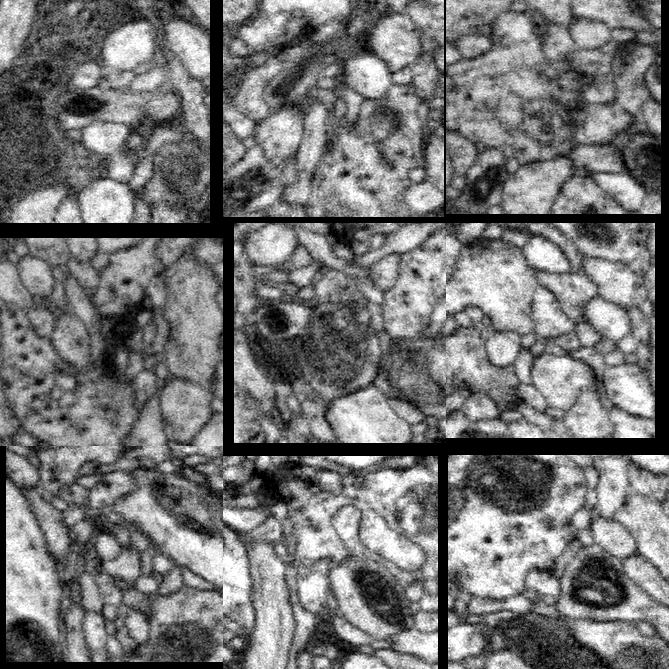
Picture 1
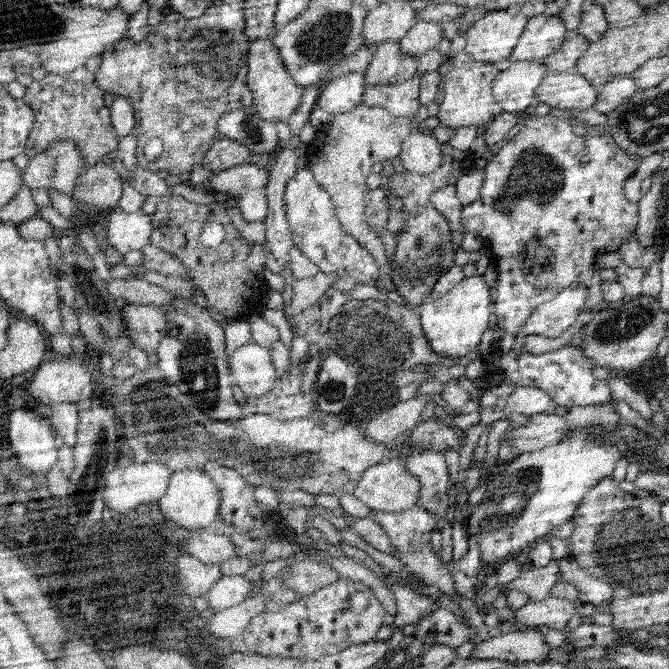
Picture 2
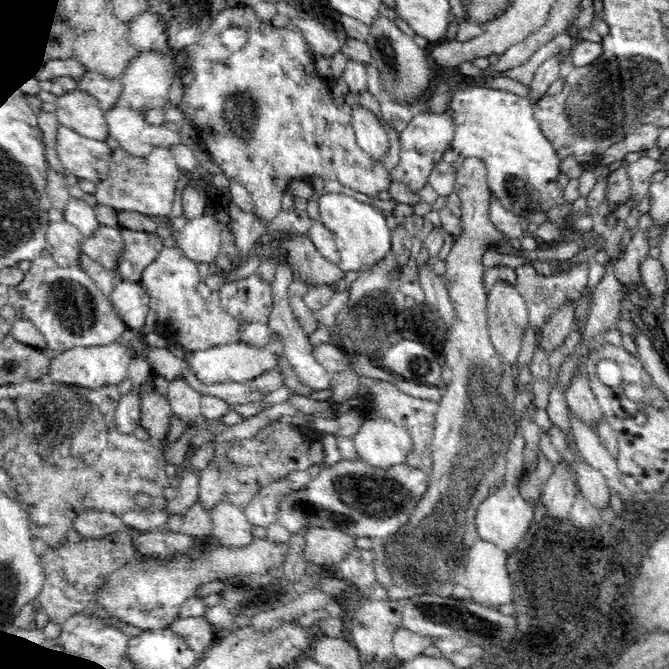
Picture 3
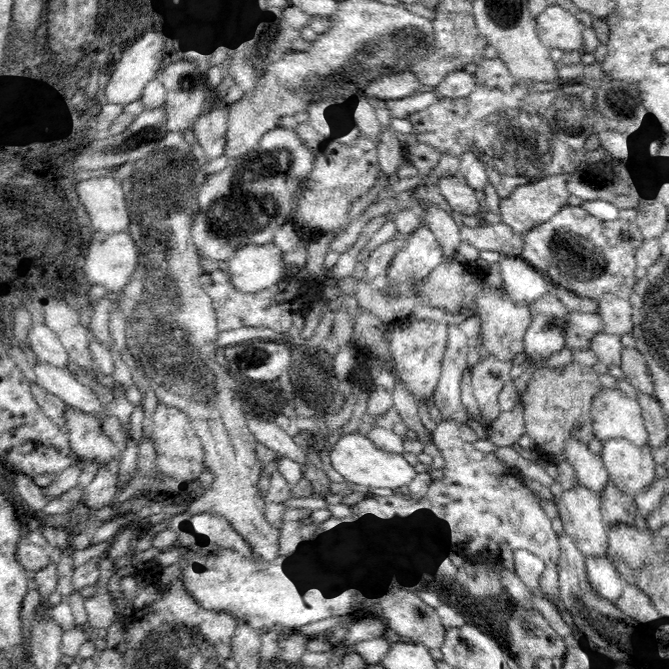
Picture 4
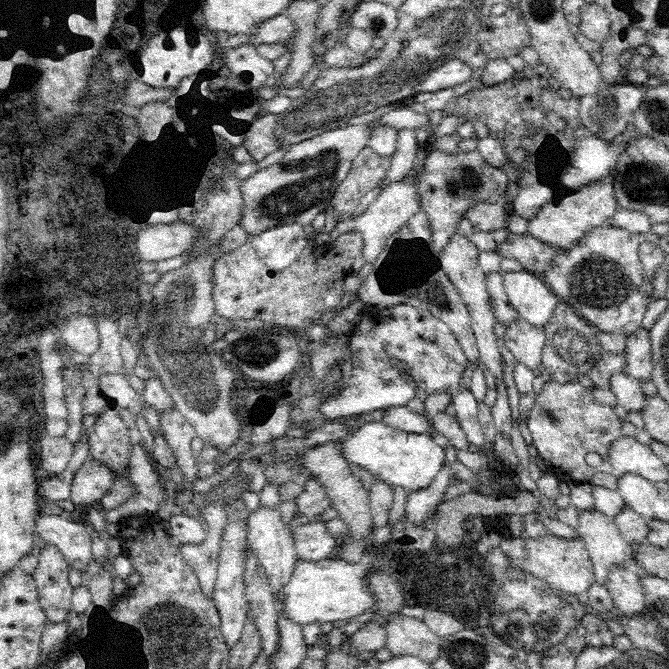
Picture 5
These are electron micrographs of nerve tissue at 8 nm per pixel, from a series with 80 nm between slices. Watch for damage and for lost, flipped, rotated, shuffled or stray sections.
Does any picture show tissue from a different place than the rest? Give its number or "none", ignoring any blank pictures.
none

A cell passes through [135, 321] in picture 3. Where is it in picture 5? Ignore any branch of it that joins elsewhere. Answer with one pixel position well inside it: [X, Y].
[529, 297]

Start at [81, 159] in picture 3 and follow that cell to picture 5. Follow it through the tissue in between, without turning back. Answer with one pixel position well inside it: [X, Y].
[629, 456]

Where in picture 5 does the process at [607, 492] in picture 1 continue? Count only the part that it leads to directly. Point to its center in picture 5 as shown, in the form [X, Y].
[607, 547]

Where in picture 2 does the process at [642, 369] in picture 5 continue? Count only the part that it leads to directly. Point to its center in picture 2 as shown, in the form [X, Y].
[391, 20]

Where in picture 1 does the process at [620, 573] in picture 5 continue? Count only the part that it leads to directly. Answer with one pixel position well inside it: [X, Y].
[614, 537]

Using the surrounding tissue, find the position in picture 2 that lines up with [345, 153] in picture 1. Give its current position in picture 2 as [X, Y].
[188, 273]

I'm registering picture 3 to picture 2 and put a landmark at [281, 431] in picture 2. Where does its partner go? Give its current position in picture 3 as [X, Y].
[454, 425]

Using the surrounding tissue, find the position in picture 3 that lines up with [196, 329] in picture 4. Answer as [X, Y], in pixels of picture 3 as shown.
[456, 416]

